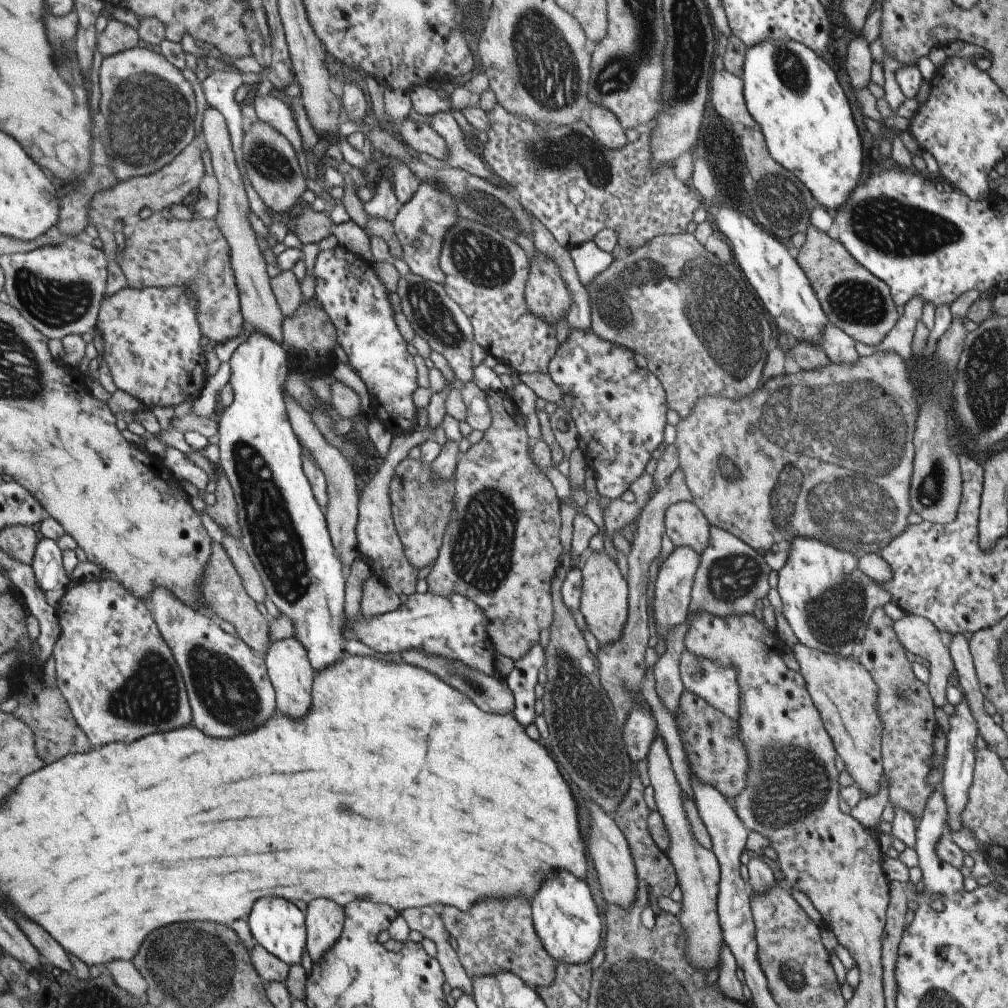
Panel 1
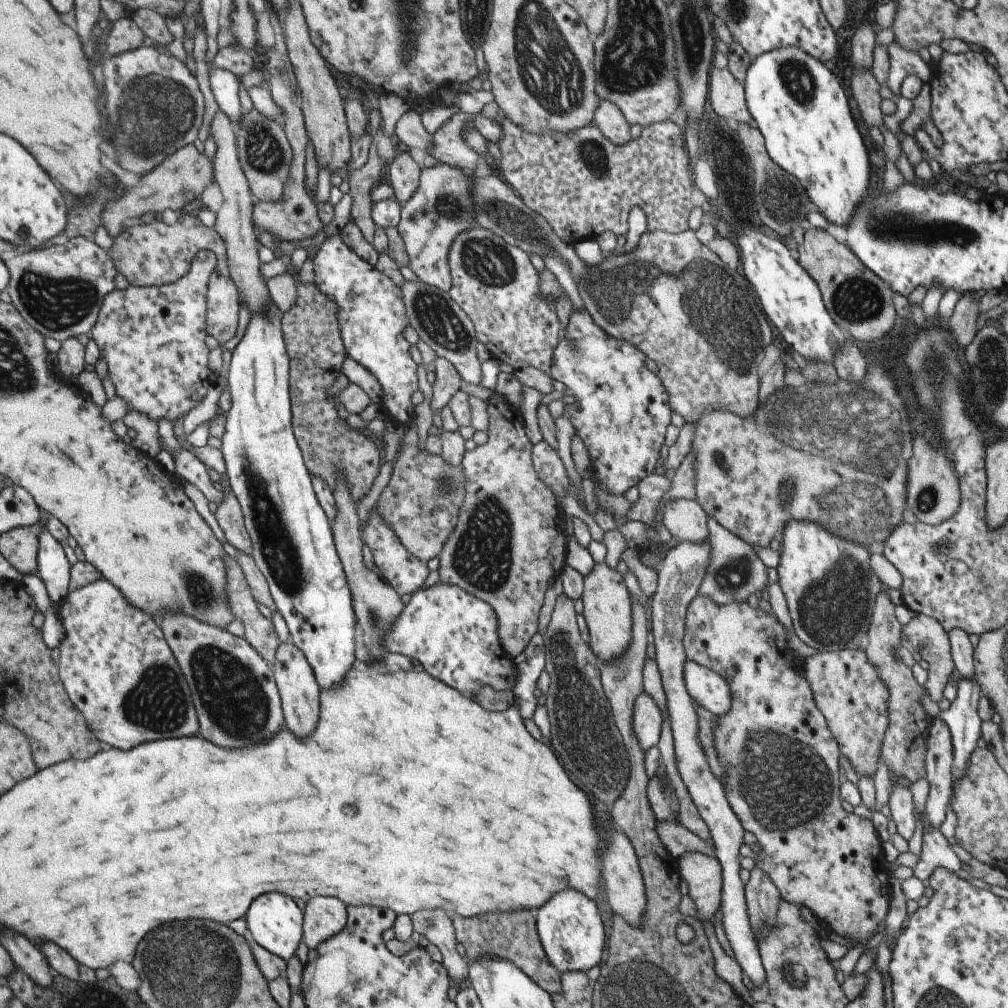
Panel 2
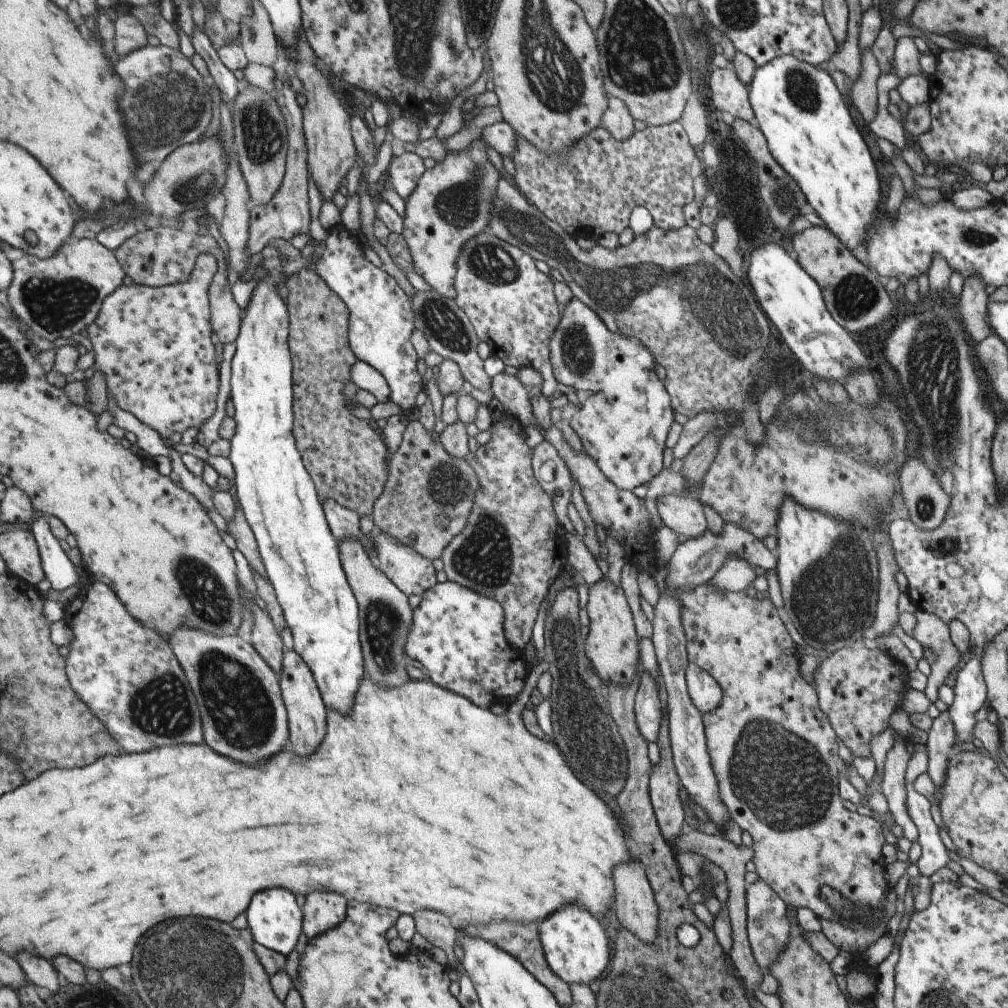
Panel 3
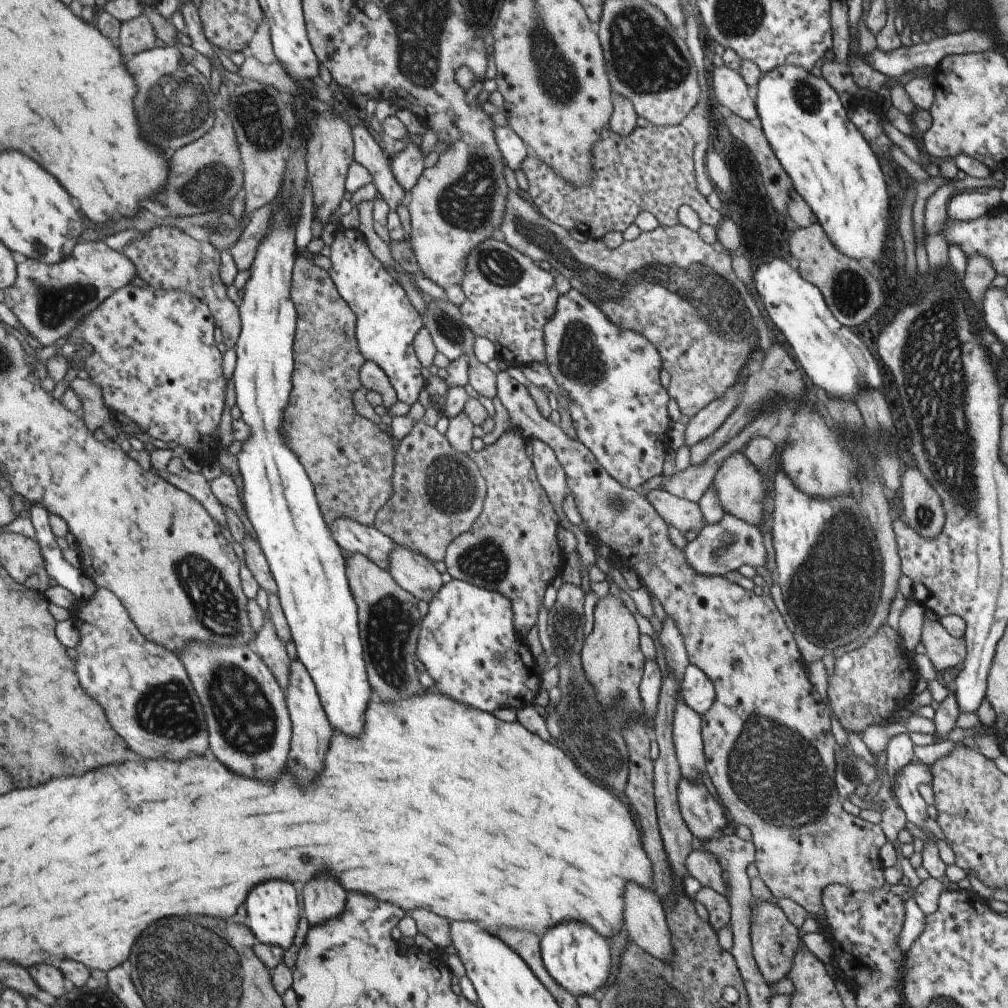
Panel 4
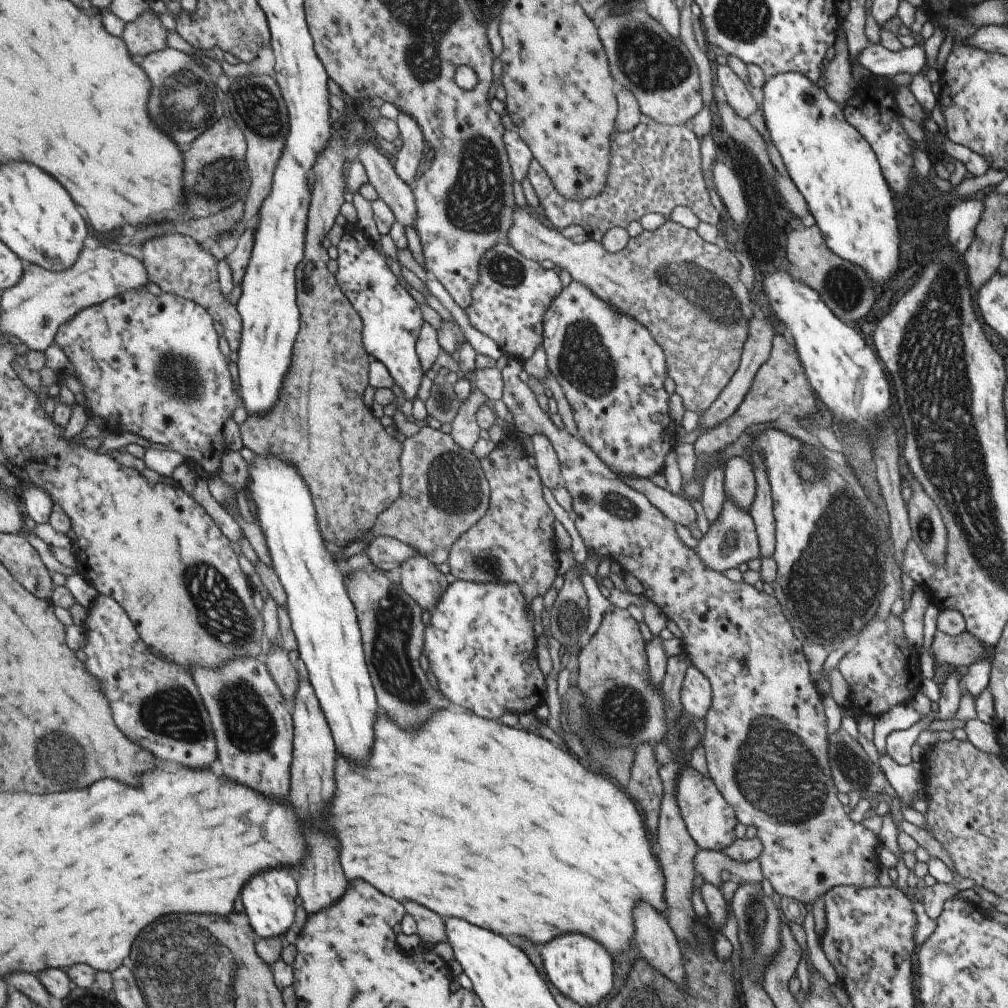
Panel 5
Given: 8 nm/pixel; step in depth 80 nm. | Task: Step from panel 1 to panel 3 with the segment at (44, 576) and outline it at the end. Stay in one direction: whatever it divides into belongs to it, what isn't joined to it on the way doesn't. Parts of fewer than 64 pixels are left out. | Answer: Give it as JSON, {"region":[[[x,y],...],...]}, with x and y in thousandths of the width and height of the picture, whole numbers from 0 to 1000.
{"region":[[[42,513],[33,516],[31,527],[36,532],[46,573],[51,576],[53,584],[60,586],[68,585],[70,582],[80,582],[78,587],[81,587],[88,581],[87,575],[84,575],[84,579],[79,576],[75,563],[59,543],[59,535],[53,530],[51,521],[47,516]]]}

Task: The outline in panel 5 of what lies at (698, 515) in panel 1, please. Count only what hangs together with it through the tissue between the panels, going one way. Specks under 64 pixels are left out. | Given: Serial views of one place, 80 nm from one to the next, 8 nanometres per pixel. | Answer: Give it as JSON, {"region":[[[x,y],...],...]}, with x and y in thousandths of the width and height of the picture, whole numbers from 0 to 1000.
{"region":[[[618,471],[616,476],[628,486],[638,490],[640,494],[656,510],[670,519],[683,521],[689,518],[689,508],[683,496],[675,494],[674,491],[665,489],[662,484],[650,482],[643,474],[623,473]]]}

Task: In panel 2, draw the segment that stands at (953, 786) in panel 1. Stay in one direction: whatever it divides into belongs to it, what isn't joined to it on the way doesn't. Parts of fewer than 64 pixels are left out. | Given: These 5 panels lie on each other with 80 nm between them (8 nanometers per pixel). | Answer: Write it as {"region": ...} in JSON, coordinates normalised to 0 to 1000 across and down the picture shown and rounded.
{"region":[[[966,669],[963,673],[953,672],[948,682],[947,692],[941,697],[940,703],[933,705],[929,711],[940,720],[942,726],[944,776],[950,775],[956,769],[962,748],[972,730],[974,715],[969,709],[969,694],[972,690],[972,679]]]}

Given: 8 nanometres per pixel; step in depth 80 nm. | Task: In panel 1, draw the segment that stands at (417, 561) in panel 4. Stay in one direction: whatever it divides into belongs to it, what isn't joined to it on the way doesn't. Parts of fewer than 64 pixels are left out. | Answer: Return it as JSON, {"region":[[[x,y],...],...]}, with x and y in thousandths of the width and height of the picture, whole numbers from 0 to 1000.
{"region":[[[422,423],[417,429],[406,427],[390,430],[386,440],[387,451],[379,459],[369,474],[364,475],[364,480],[355,492],[355,513],[352,521],[353,543],[356,550],[361,550],[368,556],[366,559],[368,569],[372,570],[382,581],[386,582],[394,591],[406,591],[412,587],[415,563],[408,562],[401,551],[398,537],[393,529],[385,497],[385,484],[392,463],[397,456],[404,453],[410,442],[418,440],[425,436],[432,436],[431,427]]]}

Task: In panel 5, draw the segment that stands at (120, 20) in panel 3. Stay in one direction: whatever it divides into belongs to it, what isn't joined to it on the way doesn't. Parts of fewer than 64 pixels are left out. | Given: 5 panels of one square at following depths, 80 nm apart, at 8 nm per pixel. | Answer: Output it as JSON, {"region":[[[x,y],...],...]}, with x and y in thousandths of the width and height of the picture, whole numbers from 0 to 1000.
{"region":[[[146,10],[134,20],[123,24],[119,38],[130,58],[139,60],[165,47],[164,33],[165,30],[159,25],[156,15]]]}

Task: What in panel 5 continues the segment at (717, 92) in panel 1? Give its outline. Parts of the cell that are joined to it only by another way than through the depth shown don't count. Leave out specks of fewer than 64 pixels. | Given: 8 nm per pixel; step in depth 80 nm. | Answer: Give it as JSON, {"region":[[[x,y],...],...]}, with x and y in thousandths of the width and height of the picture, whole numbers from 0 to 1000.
{"region":[[[711,64],[709,71],[710,80],[713,82],[720,102],[735,117],[741,118],[752,106],[745,98],[737,80],[721,64]]]}

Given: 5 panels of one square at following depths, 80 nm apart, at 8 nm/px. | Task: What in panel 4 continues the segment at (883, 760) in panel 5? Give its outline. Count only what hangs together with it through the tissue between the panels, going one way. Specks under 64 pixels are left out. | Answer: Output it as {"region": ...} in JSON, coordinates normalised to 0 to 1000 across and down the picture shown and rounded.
{"region":[[[900,757],[895,760],[885,774],[887,792],[896,804],[899,814],[916,823],[922,831],[928,831],[916,820],[916,813],[921,812],[918,807],[918,796],[910,787],[912,778],[923,778],[925,770],[920,759]]]}

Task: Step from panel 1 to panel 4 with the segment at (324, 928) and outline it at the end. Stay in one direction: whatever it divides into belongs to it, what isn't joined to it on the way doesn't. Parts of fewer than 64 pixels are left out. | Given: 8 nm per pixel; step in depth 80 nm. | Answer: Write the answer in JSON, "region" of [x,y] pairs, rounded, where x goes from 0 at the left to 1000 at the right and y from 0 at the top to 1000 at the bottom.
{"region":[[[318,867],[301,879],[301,905],[307,920],[334,910],[342,897],[342,883],[328,869]]]}

